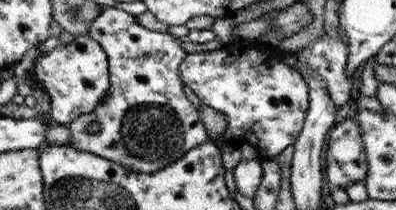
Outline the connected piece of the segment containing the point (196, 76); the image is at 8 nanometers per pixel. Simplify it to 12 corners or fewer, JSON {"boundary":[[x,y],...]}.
{"boundary":[[235,40],[189,53],[182,81],[228,129],[240,160],[296,142],[308,84],[278,46]]}

